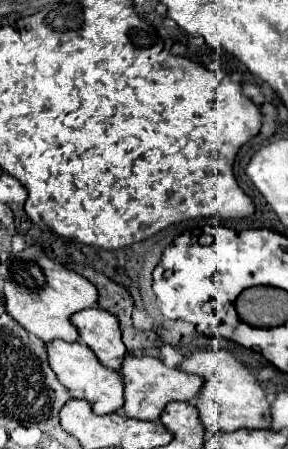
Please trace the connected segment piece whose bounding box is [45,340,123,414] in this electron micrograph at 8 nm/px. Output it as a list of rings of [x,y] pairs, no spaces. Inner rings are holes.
[[[51,340],[47,344],[47,362],[51,370],[57,374],[59,382],[69,390],[81,390],[85,400],[91,404],[93,412],[107,414],[115,412],[123,406],[123,382],[115,370],[105,368],[95,354],[87,348],[87,344],[79,342],[65,342],[65,340]]]

